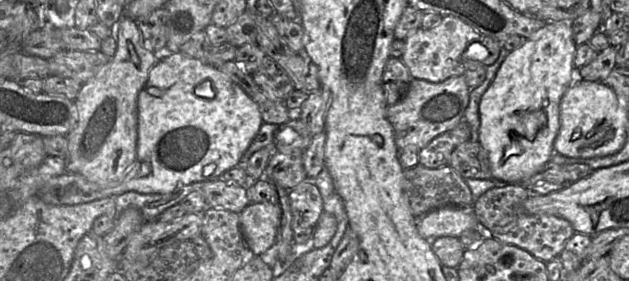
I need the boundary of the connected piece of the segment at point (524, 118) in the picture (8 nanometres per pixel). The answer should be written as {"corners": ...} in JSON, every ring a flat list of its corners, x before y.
{"corners":[[573,21,547,22,525,43,511,51,494,80,483,94,479,106,479,143,485,150,492,179,500,184,517,184,537,173,554,153,554,141,560,130,560,101,575,81,574,58,577,45,573,39]]}

